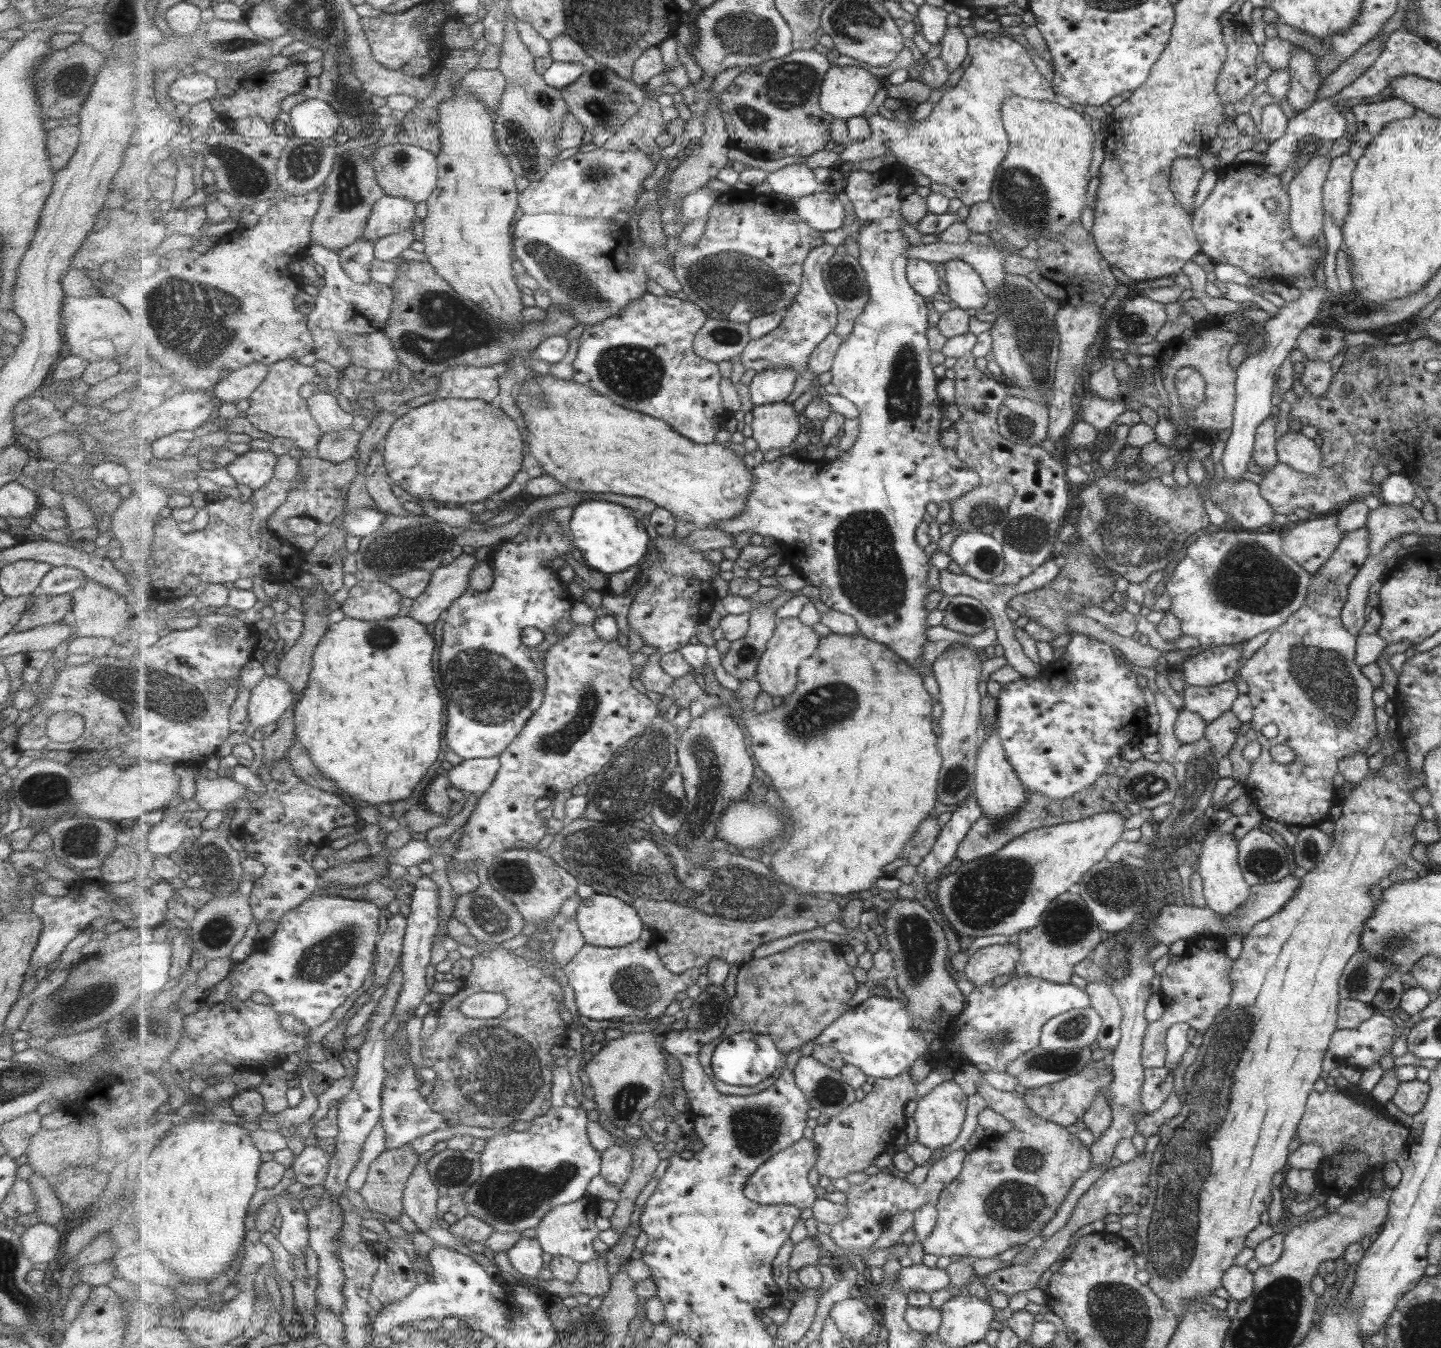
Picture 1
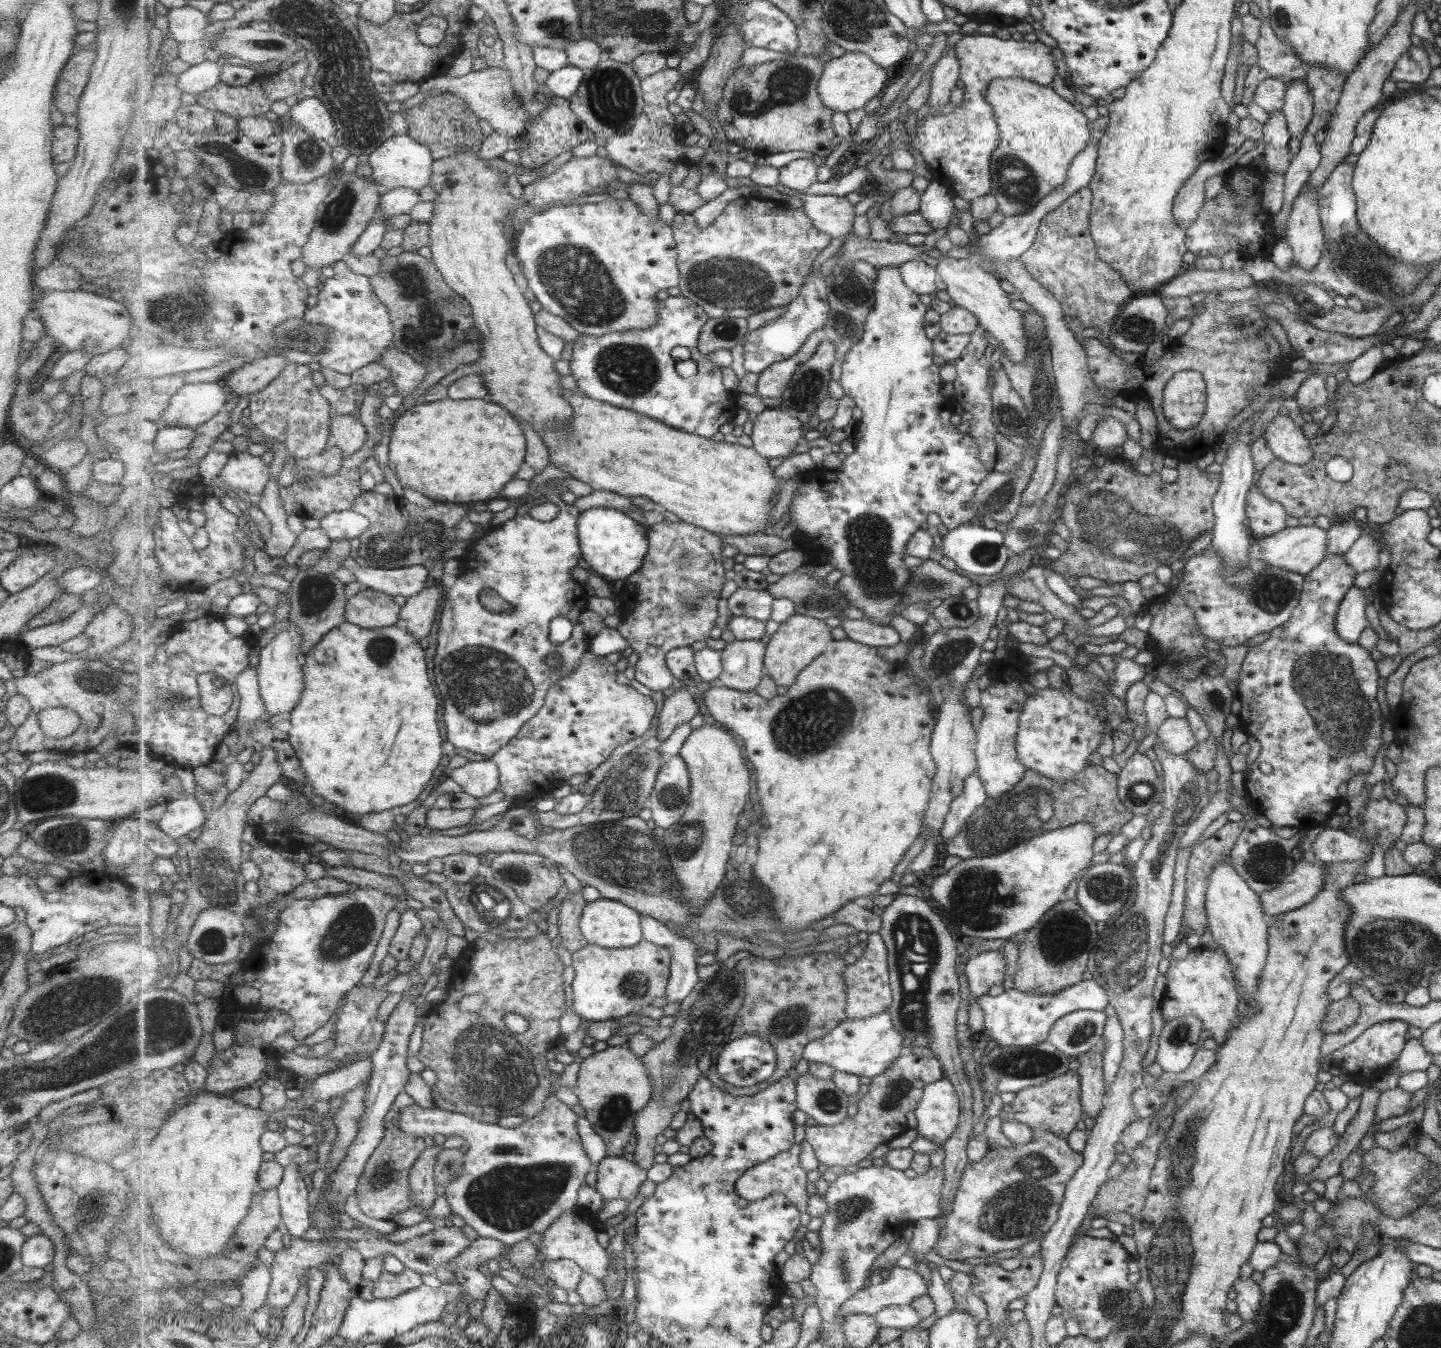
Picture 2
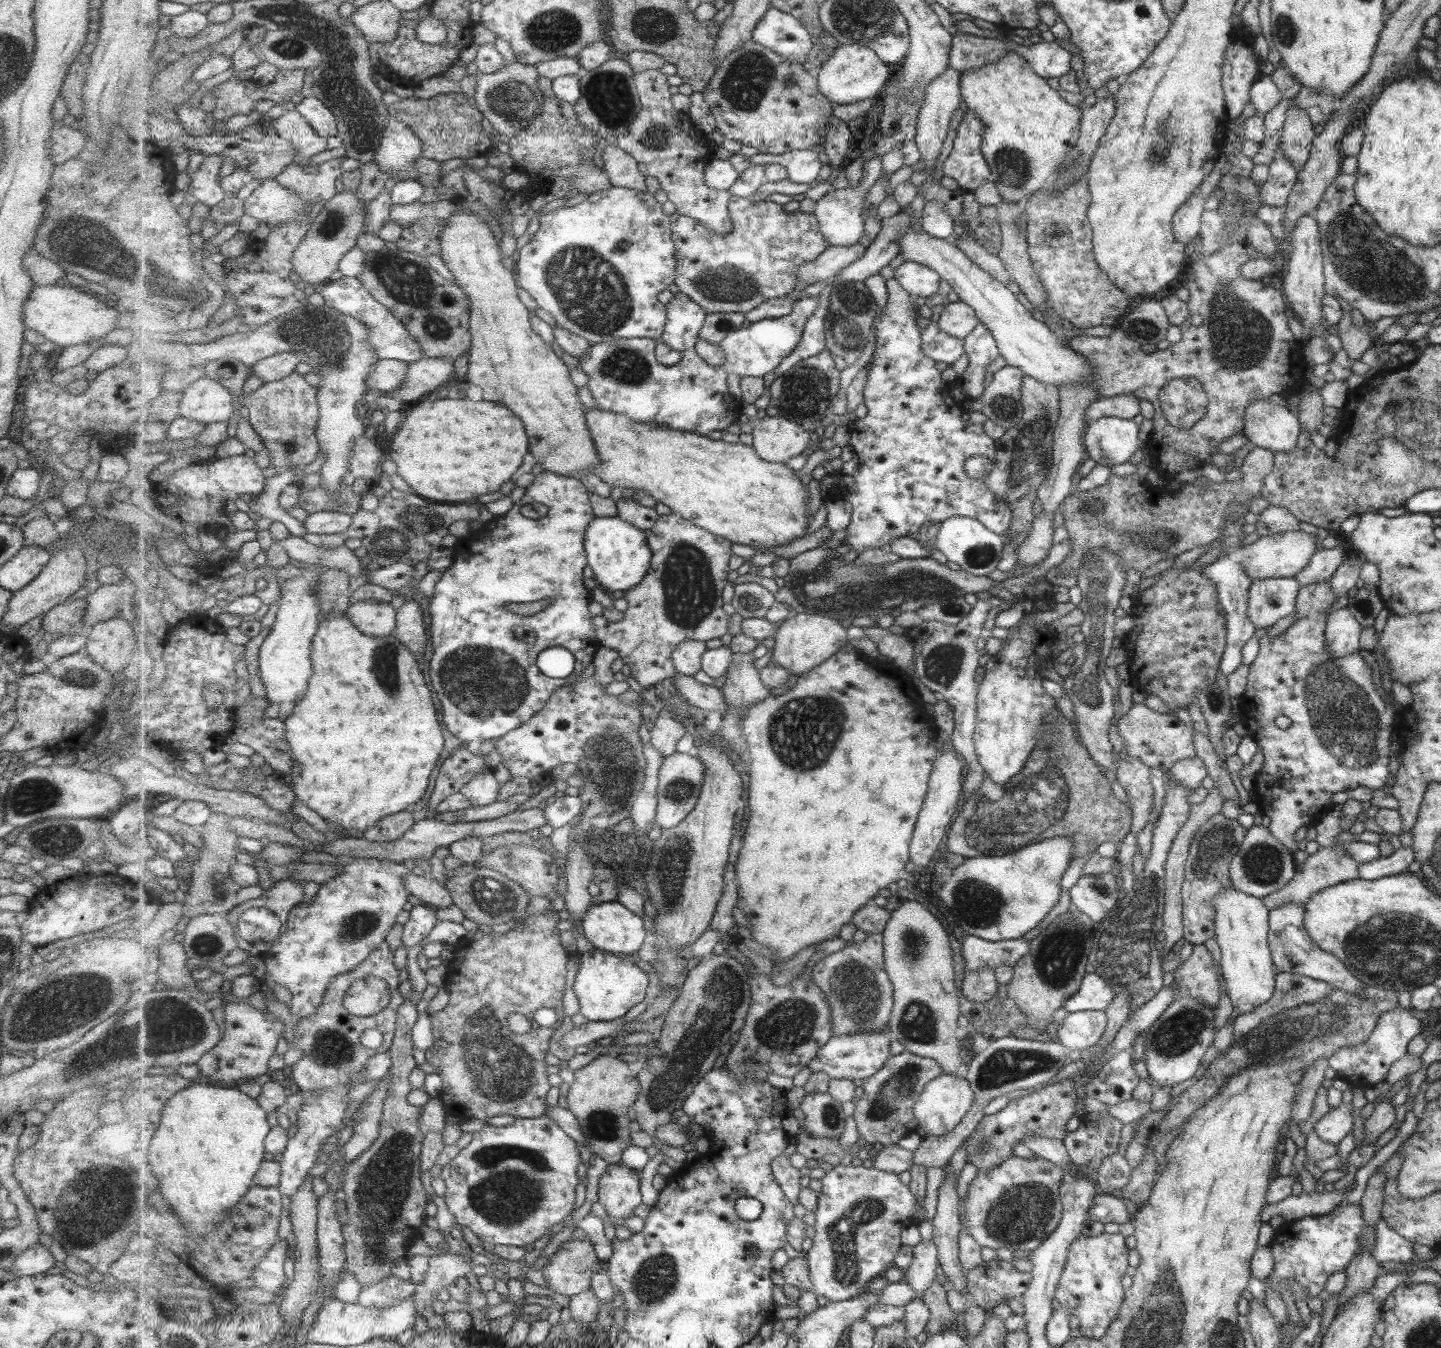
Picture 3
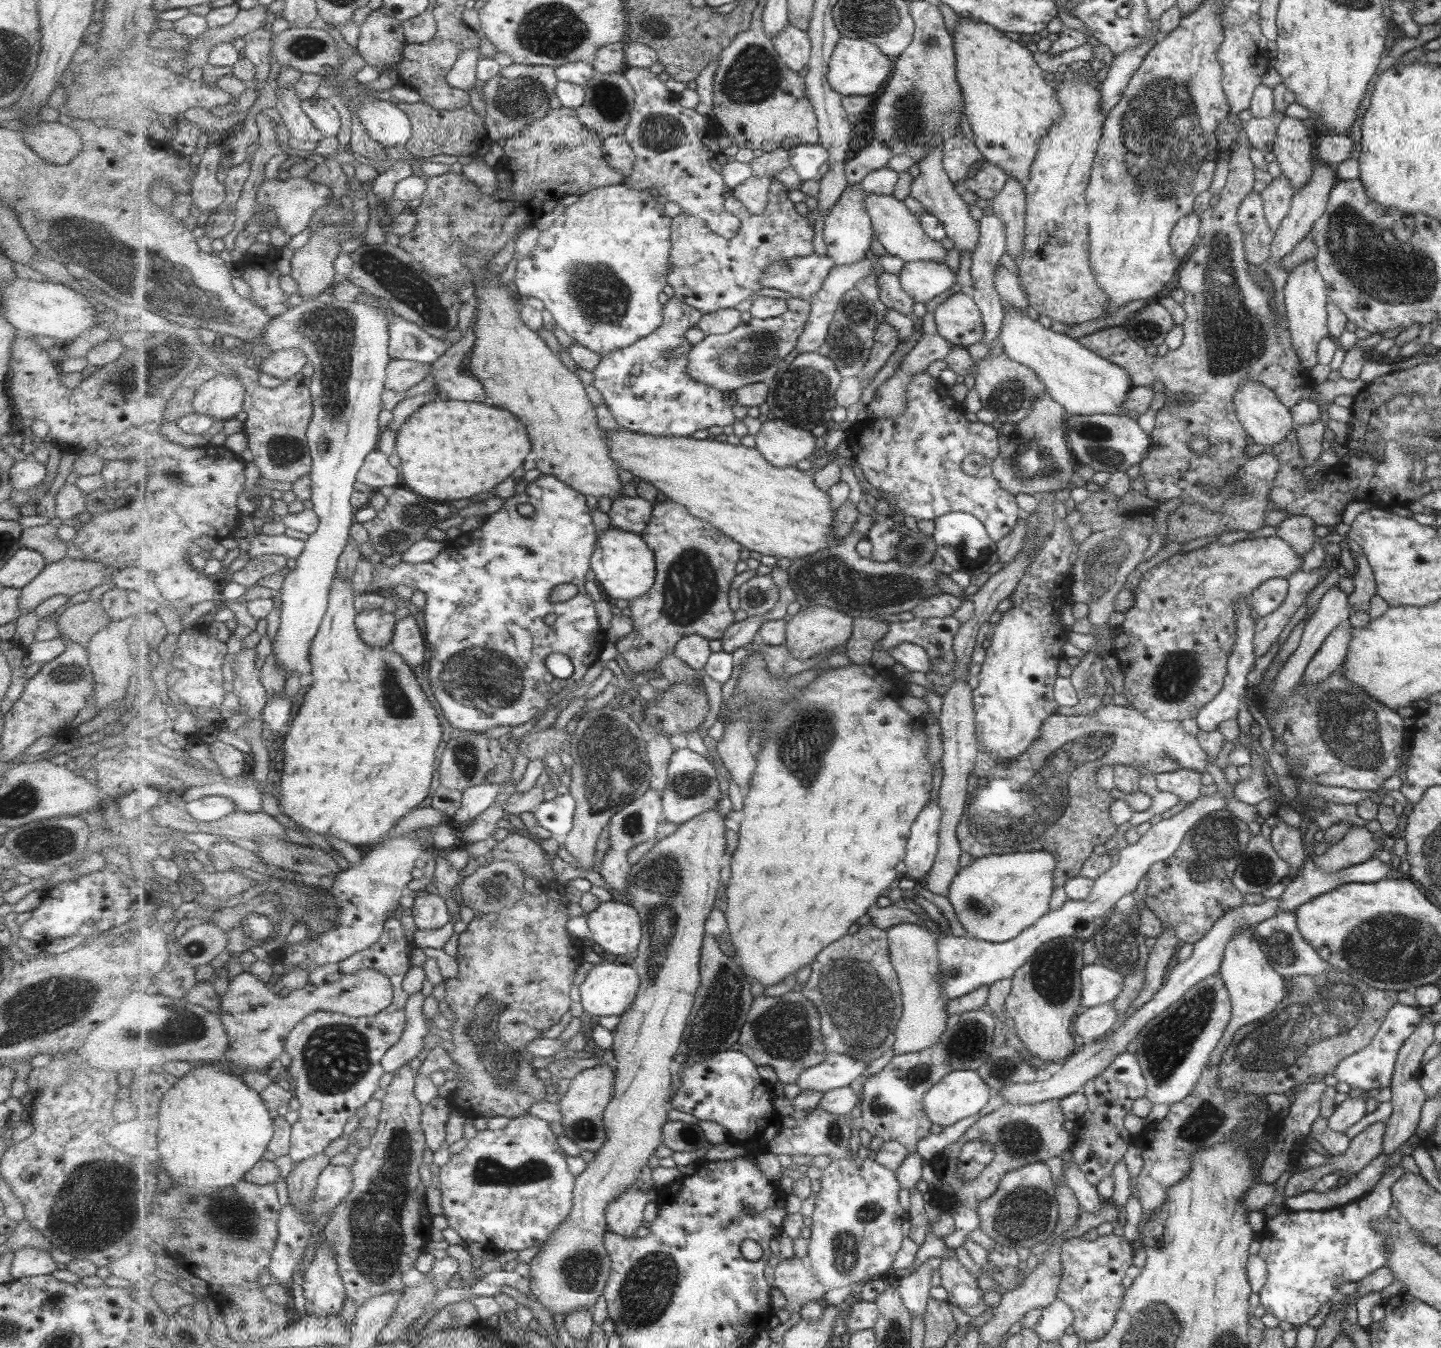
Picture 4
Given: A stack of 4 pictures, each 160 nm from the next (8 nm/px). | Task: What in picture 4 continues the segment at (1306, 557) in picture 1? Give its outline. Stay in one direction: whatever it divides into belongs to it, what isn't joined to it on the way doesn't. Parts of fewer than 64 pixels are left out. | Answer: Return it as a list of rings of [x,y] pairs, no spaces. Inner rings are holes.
[[[1269,536],[1268,538],[1256,538],[1253,540],[1246,539],[1228,546],[1219,546],[1217,542],[1213,542],[1210,546],[1204,546],[1197,550],[1175,553],[1156,566],[1146,570],[1141,575],[1139,584],[1134,588],[1133,606],[1125,612],[1125,620],[1116,628],[1114,638],[1112,638],[1114,643],[1109,650],[1110,654],[1118,660],[1119,668],[1123,672],[1125,689],[1123,696],[1129,701],[1129,707],[1140,711],[1140,714],[1144,715],[1145,718],[1158,721],[1181,722],[1185,719],[1194,719],[1196,714],[1200,712],[1200,708],[1203,705],[1207,705],[1223,688],[1224,676],[1227,672],[1228,654],[1236,642],[1237,602],[1241,602],[1241,600],[1248,601],[1248,598],[1252,596],[1252,590],[1270,578],[1287,579],[1290,574],[1299,571],[1301,564],[1301,556],[1293,551],[1288,543],[1275,536]]]

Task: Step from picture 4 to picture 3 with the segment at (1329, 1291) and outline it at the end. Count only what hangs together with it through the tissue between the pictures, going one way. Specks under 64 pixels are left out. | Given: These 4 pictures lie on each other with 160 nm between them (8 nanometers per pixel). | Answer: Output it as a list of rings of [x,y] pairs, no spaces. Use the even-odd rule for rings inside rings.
[[[1345,1201],[1329,1214],[1302,1216],[1295,1221],[1284,1222],[1273,1230],[1269,1243],[1275,1264],[1266,1279],[1267,1283],[1279,1292],[1279,1287],[1282,1286],[1289,1289],[1283,1279],[1293,1279],[1301,1285],[1305,1296],[1317,1296],[1317,1292],[1323,1290],[1323,1282],[1329,1274],[1342,1272],[1347,1268],[1348,1262],[1360,1248],[1361,1233],[1365,1233],[1363,1207],[1359,1204],[1349,1205]],[[1383,1218],[1375,1223],[1375,1244],[1372,1257],[1379,1262],[1408,1262],[1415,1259],[1413,1243],[1404,1239],[1392,1228],[1389,1228]]]

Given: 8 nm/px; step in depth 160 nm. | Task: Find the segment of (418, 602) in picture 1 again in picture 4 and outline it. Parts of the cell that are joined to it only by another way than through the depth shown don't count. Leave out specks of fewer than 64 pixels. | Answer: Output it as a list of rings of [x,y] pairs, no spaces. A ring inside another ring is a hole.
[[[408,615],[398,622],[389,650],[397,651],[408,662],[409,666],[419,666],[425,662],[427,654],[427,641],[423,636],[417,620]]]

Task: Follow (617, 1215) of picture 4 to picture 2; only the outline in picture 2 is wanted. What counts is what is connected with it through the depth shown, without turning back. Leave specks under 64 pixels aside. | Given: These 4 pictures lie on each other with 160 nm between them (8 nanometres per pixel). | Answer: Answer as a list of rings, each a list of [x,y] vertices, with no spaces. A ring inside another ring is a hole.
[[[607,1155],[597,1166],[596,1189],[608,1202],[613,1199],[633,1200],[647,1180],[647,1170],[624,1156]]]

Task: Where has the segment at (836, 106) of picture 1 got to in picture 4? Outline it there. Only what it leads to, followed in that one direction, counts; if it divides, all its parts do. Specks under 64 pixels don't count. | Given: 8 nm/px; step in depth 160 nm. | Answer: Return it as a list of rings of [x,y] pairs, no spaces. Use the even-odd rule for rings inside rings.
[[[842,37],[831,57],[830,70],[827,78],[831,88],[845,96],[866,96],[869,97],[881,90],[881,86],[887,82],[892,75],[893,60],[889,61],[879,46],[867,42],[861,38]]]

